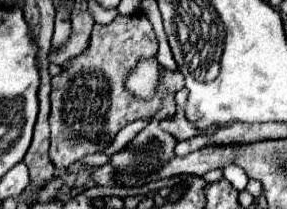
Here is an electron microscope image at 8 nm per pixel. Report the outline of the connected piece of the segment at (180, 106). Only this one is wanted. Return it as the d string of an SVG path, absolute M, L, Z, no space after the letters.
M186 88L181 89L175 95L176 111L175 115L167 121L161 123L161 127L165 131L169 131L171 135L175 135L179 141L190 139L191 137L203 133L199 129L195 129L187 119L185 119L185 104L188 99L188 90Z

